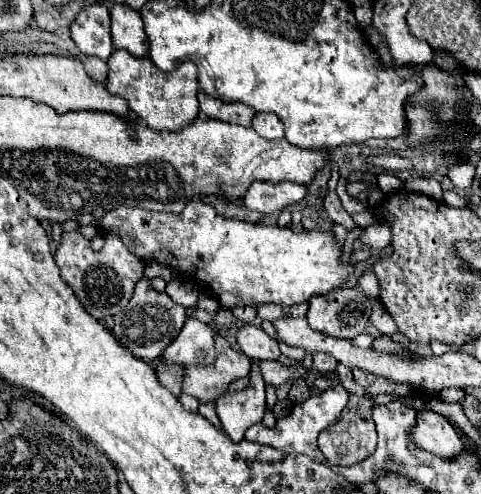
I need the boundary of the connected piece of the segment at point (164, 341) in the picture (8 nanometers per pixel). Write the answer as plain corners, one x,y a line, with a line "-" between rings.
142,279
134,287
134,295
130,303
120,313
114,315
112,333
118,339
118,343
130,349
138,359
156,361
164,345
168,345
168,341
174,341
176,333
180,333
184,321
186,321
186,309
176,305
166,293
156,293
150,287
150,281

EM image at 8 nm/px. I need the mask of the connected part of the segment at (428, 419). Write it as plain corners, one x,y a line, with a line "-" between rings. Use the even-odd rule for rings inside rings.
430,409
416,413
416,423
410,429
410,439
418,449
444,459
452,459
464,451
464,441
456,427
446,417

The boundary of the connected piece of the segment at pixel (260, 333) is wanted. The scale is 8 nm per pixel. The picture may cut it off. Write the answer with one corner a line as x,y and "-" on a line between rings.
244,325
238,329
238,345
250,359
278,359
280,347
278,341
272,339
258,325

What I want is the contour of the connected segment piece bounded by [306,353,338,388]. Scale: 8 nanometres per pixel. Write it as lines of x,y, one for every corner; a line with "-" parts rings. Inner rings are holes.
314,353
314,355
312,355
311,373
306,379
307,385
310,388
313,388
313,383
316,379
316,372
334,371
336,365
338,365
338,361
336,361
332,355
326,355
326,353

